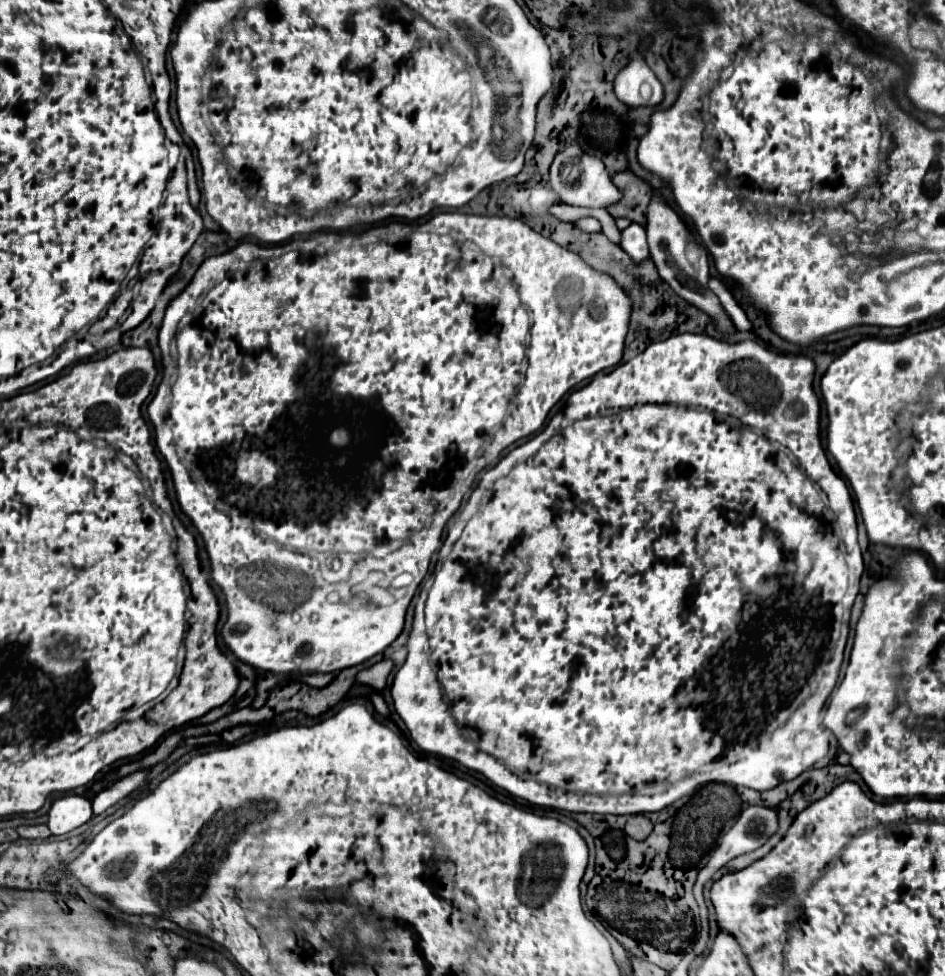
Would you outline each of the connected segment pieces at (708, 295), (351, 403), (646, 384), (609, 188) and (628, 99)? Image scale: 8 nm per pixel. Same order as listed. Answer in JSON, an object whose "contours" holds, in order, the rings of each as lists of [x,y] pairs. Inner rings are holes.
{"contours":[[[[654,196],[650,206],[648,206],[648,224],[646,224],[646,234],[648,234],[648,246],[650,246],[650,258],[654,260],[658,274],[662,276],[664,282],[670,284],[670,288],[684,298],[688,304],[692,304],[694,308],[702,310],[704,314],[710,316],[712,324],[716,326],[716,330],[722,334],[722,338],[728,338],[736,332],[730,316],[726,314],[726,310],[722,308],[720,300],[716,294],[712,294],[712,290],[708,288],[708,280],[710,280],[710,268],[708,268],[708,252],[702,246],[694,244],[692,234],[688,232],[686,224],[678,218],[678,214],[666,206],[664,198]]],[[[455,211],[455,212],[439,212],[439,213],[436,213],[436,214],[435,214],[435,215],[433,215],[433,216],[432,216],[432,217],[431,217],[431,218],[430,218],[430,219],[429,219],[429,220],[428,220],[428,221],[426,221],[426,222],[425,222],[425,223],[423,223],[423,224],[420,224],[420,225],[418,225],[418,226],[417,226],[417,227],[416,227],[416,229],[414,229],[414,230],[410,230],[410,232],[408,232],[408,234],[402,234],[402,226],[400,226],[400,224],[398,224],[398,222],[392,222],[392,224],[386,224],[386,225],[385,225],[385,226],[382,226],[382,228],[376,228],[376,226],[374,226],[374,228],[372,228],[372,230],[384,230],[384,236],[390,236],[390,238],[372,238],[372,236],[374,236],[374,234],[370,234],[370,230],[368,230],[368,232],[362,232],[362,234],[354,234],[354,233],[353,233],[353,232],[350,232],[350,231],[348,231],[348,232],[344,232],[344,233],[342,233],[342,234],[340,234],[340,236],[338,236],[338,234],[326,234],[326,232],[324,232],[324,234],[323,234],[323,232],[319,232],[319,233],[318,233],[318,234],[316,234],[316,236],[312,236],[312,238],[306,238],[306,239],[302,239],[302,240],[292,240],[292,242],[288,242],[288,244],[284,244],[284,246],[274,246],[274,248],[266,248],[266,246],[264,246],[264,245],[260,245],[260,244],[256,244],[256,243],[252,243],[252,242],[242,242],[242,244],[240,244],[240,246],[236,246],[236,248],[234,248],[234,250],[228,250],[228,252],[226,252],[226,254],[218,254],[218,256],[210,256],[210,258],[206,258],[206,260],[204,260],[204,262],[202,262],[202,264],[200,264],[200,268],[198,268],[198,270],[196,270],[196,274],[194,274],[194,278],[192,278],[192,280],[190,280],[190,284],[188,284],[188,286],[186,286],[186,288],[184,288],[184,290],[182,290],[182,292],[180,292],[180,294],[178,294],[178,296],[176,296],[176,298],[174,298],[174,300],[170,300],[170,304],[168,304],[168,308],[166,308],[166,312],[164,312],[164,320],[162,320],[162,326],[160,326],[160,330],[158,330],[158,346],[160,346],[160,350],[162,350],[162,366],[164,366],[164,381],[162,381],[162,382],[161,382],[161,383],[160,383],[160,384],[159,384],[159,385],[158,385],[158,386],[157,386],[157,388],[156,388],[156,390],[157,390],[157,391],[156,391],[156,392],[155,392],[155,394],[154,394],[154,398],[153,398],[153,399],[152,399],[152,401],[151,401],[151,402],[150,402],[150,404],[149,404],[149,405],[148,405],[148,408],[147,408],[147,413],[148,413],[148,417],[149,417],[149,420],[150,420],[150,422],[151,422],[151,424],[152,424],[152,425],[153,425],[153,427],[154,427],[154,430],[155,430],[155,431],[154,431],[154,437],[155,437],[155,439],[154,439],[154,441],[155,441],[155,446],[156,446],[156,448],[157,448],[157,450],[158,450],[158,452],[159,452],[159,453],[160,453],[160,454],[162,454],[162,456],[164,456],[164,460],[166,460],[166,466],[168,466],[168,472],[170,472],[170,476],[172,476],[172,482],[174,482],[174,490],[176,490],[176,502],[178,502],[178,506],[180,506],[180,510],[182,510],[182,514],[184,514],[184,516],[188,516],[188,520],[190,520],[190,524],[192,524],[192,526],[194,526],[194,528],[196,528],[196,530],[198,530],[198,532],[200,532],[200,536],[202,536],[202,540],[204,540],[204,548],[206,548],[206,554],[208,554],[208,562],[210,562],[210,576],[212,576],[212,580],[214,580],[214,582],[216,582],[216,584],[218,584],[218,588],[220,588],[220,590],[222,590],[222,594],[224,594],[224,600],[226,600],[226,610],[228,610],[228,616],[226,616],[226,622],[224,622],[224,624],[222,624],[222,628],[220,628],[220,636],[222,636],[222,640],[224,640],[224,644],[226,644],[226,646],[228,646],[228,648],[230,648],[230,652],[232,652],[232,654],[234,654],[234,656],[236,656],[236,658],[238,658],[238,660],[242,660],[242,662],[244,662],[244,664],[248,664],[248,666],[252,666],[252,668],[256,668],[256,670],[258,670],[258,672],[302,672],[302,674],[314,674],[314,672],[340,672],[340,670],[344,670],[344,668],[350,668],[350,666],[356,666],[356,664],[362,664],[362,662],[366,662],[366,660],[370,660],[370,658],[372,658],[372,656],[376,656],[376,654],[382,654],[382,652],[384,652],[384,650],[386,650],[386,648],[388,648],[388,646],[390,646],[390,644],[392,644],[392,642],[394,642],[394,640],[396,640],[396,638],[398,638],[398,634],[400,634],[400,632],[402,632],[402,628],[404,628],[404,616],[406,616],[406,608],[408,608],[408,604],[410,604],[410,602],[411,602],[411,601],[412,601],[412,599],[413,599],[413,597],[414,597],[414,596],[415,596],[415,595],[416,595],[416,593],[417,593],[417,592],[418,592],[418,590],[419,590],[419,587],[420,587],[420,585],[421,585],[421,582],[422,582],[422,580],[423,580],[423,579],[424,579],[424,578],[425,578],[425,577],[426,577],[426,575],[427,575],[427,572],[428,572],[428,566],[430,566],[430,564],[431,564],[431,561],[432,561],[432,558],[433,558],[433,555],[434,555],[434,554],[436,554],[436,553],[437,553],[437,552],[438,552],[438,551],[439,551],[439,549],[440,549],[440,547],[441,547],[441,545],[442,545],[442,530],[444,530],[444,526],[446,526],[446,522],[448,522],[448,520],[450,520],[450,516],[452,516],[452,514],[454,514],[454,512],[456,512],[456,510],[458,510],[458,506],[460,506],[460,502],[462,502],[462,500],[463,500],[463,498],[464,498],[464,497],[465,497],[465,495],[466,495],[466,494],[467,494],[467,492],[468,492],[468,490],[470,490],[470,489],[471,489],[471,486],[472,486],[472,484],[473,484],[473,482],[474,482],[474,480],[475,480],[475,477],[476,477],[476,475],[477,475],[477,474],[478,474],[478,473],[479,473],[479,472],[480,472],[480,471],[481,471],[481,470],[483,470],[483,469],[484,469],[484,468],[486,468],[486,467],[488,467],[488,466],[490,466],[490,465],[492,465],[492,464],[493,464],[493,463],[494,463],[494,462],[495,462],[495,461],[496,461],[496,460],[497,460],[497,459],[498,459],[498,458],[499,458],[499,457],[500,457],[500,456],[501,456],[501,454],[502,454],[502,452],[503,452],[503,451],[504,451],[504,450],[505,450],[505,449],[506,449],[506,448],[507,448],[507,447],[508,447],[508,446],[510,446],[510,444],[512,444],[512,442],[516,442],[516,440],[520,440],[520,438],[526,438],[526,436],[530,436],[530,434],[534,434],[534,432],[536,432],[536,430],[538,430],[538,428],[540,428],[540,426],[542,426],[542,424],[544,424],[544,418],[546,418],[546,416],[548,416],[548,412],[550,412],[550,410],[552,410],[552,406],[554,406],[554,404],[556,404],[556,402],[558,402],[558,400],[560,400],[560,398],[562,398],[562,396],[564,396],[564,394],[566,394],[566,392],[568,392],[568,390],[570,390],[570,388],[574,388],[574,386],[576,386],[576,384],[580,384],[580,382],[582,382],[582,380],[588,380],[588,378],[592,378],[592,376],[594,376],[594,374],[596,374],[596,372],[600,372],[600,370],[606,370],[606,368],[610,368],[610,366],[616,366],[616,364],[618,364],[618,362],[620,362],[620,360],[622,360],[622,352],[624,352],[624,338],[626,338],[626,334],[628,334],[628,324],[630,324],[630,314],[632,314],[632,302],[630,302],[630,296],[628,296],[628,294],[626,294],[626,290],[622,290],[622,286],[618,286],[618,284],[616,284],[616,282],[614,282],[614,280],[612,280],[612,278],[610,278],[610,276],[606,276],[606,274],[604,274],[604,272],[598,272],[598,270],[594,270],[594,268],[590,268],[590,266],[586,266],[586,262],[584,262],[584,260],[582,260],[582,258],[580,258],[580,256],[578,256],[578,254],[574,254],[574,252],[570,252],[570,250],[566,250],[566,248],[562,248],[562,246],[560,246],[560,244],[556,244],[556,242],[554,242],[554,240],[550,240],[550,238],[546,238],[546,236],[542,236],[542,234],[538,234],[538,232],[534,232],[534,230],[532,230],[532,228],[530,228],[530,226],[528,226],[528,224],[524,224],[524,222],[522,222],[522,220],[520,220],[520,218],[508,218],[508,216],[476,216],[476,214],[466,214],[466,213],[462,213],[462,212],[460,212],[460,211]],[[194,306],[196,306],[196,310],[194,310],[194,312],[192,312],[192,316],[194,316],[194,320],[192,320],[192,322],[190,322],[190,324],[188,324],[188,326],[186,326],[186,328],[182,328],[182,330],[180,330],[180,332],[178,332],[178,336],[176,336],[176,328],[178,328],[178,322],[180,322],[180,318],[182,318],[182,316],[184,316],[184,314],[186,314],[186,312],[188,312],[188,308],[194,308]],[[174,336],[176,336],[176,346],[178,346],[178,380],[176,380],[176,384],[172,384],[172,383],[173,383],[173,380],[174,380],[174,370],[176,370],[176,350],[174,350]],[[442,484],[444,484],[444,508],[440,508],[440,498],[442,498]],[[329,561],[341,561],[341,566],[340,566],[340,567],[339,567],[339,568],[338,568],[338,569],[334,569],[334,568],[328,568],[328,567],[325,567],[325,566],[324,566],[324,565],[326,565],[326,564],[325,564],[325,563],[328,563],[328,562],[329,562]],[[306,580],[308,580],[308,584],[312,584],[312,582],[313,582],[313,588],[310,588],[310,592],[308,592],[308,596],[306,596],[306,586],[304,586],[304,582],[306,582]],[[284,610],[294,610],[294,616],[282,616],[282,614],[280,614],[280,612],[284,612]]],[[[686,332],[686,334],[670,336],[670,338],[662,340],[662,342],[650,344],[644,352],[634,356],[630,362],[620,364],[616,370],[612,370],[608,374],[598,374],[590,384],[586,384],[580,390],[572,392],[568,396],[568,400],[566,400],[566,406],[552,416],[548,426],[538,436],[534,436],[526,444],[514,448],[510,454],[506,454],[498,462],[498,466],[494,466],[490,470],[492,472],[492,474],[490,473],[492,490],[490,488],[486,490],[486,494],[482,496],[482,502],[480,502],[480,494],[478,494],[480,490],[476,490],[474,496],[470,498],[466,510],[462,510],[458,514],[456,522],[448,528],[448,536],[446,536],[442,548],[448,548],[448,552],[452,548],[452,552],[446,558],[446,562],[440,568],[440,572],[436,574],[434,586],[430,588],[430,594],[428,594],[428,600],[426,600],[426,630],[412,628],[407,643],[408,654],[406,662],[396,672],[394,682],[392,682],[394,708],[400,714],[400,718],[404,720],[412,740],[424,752],[452,758],[463,767],[484,774],[490,780],[491,785],[504,788],[513,798],[515,796],[530,802],[530,804],[538,804],[538,806],[546,806],[546,808],[568,810],[568,812],[592,812],[592,814],[644,814],[644,812],[658,812],[658,810],[671,805],[674,800],[685,796],[693,796],[699,788],[710,782],[726,782],[730,786],[748,786],[748,788],[754,788],[754,790],[770,790],[776,784],[780,784],[782,780],[792,780],[792,778],[800,776],[804,770],[808,770],[820,758],[824,758],[828,754],[828,736],[824,732],[820,712],[822,712],[822,706],[824,706],[824,702],[830,696],[832,688],[838,682],[838,672],[840,672],[840,666],[842,666],[844,646],[846,646],[849,635],[851,608],[858,595],[858,582],[860,582],[860,576],[862,576],[865,566],[862,554],[860,554],[860,546],[858,546],[857,518],[854,504],[850,500],[850,492],[848,492],[846,484],[842,484],[842,478],[830,468],[830,462],[828,462],[828,458],[824,454],[824,448],[822,448],[822,442],[820,442],[820,402],[818,402],[818,396],[812,390],[812,376],[814,376],[814,362],[810,358],[806,358],[806,356],[778,354],[778,352],[768,350],[768,348],[764,348],[764,346],[752,342],[752,340],[738,342],[738,344],[728,344],[724,340],[716,340],[716,338],[710,338],[706,334],[690,334],[690,332]],[[504,468],[510,468],[510,474],[504,474],[502,472]],[[438,682],[444,688],[450,704],[452,704],[452,698],[454,698],[452,714],[464,714],[464,730],[466,730],[468,736],[474,738],[474,742],[470,738],[462,736],[460,728],[456,726],[452,714],[450,714],[450,706],[442,700],[442,688],[438,686]],[[792,700],[794,700],[792,705],[797,705],[797,707],[790,714],[790,718],[786,720],[786,724],[782,724],[782,726],[774,728],[772,732],[768,732],[772,728],[772,724],[776,722],[780,710],[790,706]]],[[[572,144],[556,154],[556,158],[550,166],[550,186],[560,196],[560,200],[570,206],[608,208],[610,204],[620,200],[620,192],[612,184],[604,162],[598,156],[582,150],[582,146],[578,146],[578,144]]],[[[642,54],[634,56],[626,68],[616,74],[614,94],[626,106],[656,106],[662,102],[662,84],[648,68]]]]}

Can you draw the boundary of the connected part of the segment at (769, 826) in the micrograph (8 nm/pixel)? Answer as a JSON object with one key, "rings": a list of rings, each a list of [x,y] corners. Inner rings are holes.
{"rings":[[[748,806],[742,810],[742,814],[738,816],[738,820],[734,822],[734,826],[720,838],[710,862],[700,870],[696,886],[694,886],[694,896],[698,900],[698,904],[706,904],[704,902],[704,884],[714,876],[714,872],[718,872],[724,864],[728,864],[732,858],[752,852],[756,848],[760,848],[762,844],[766,844],[766,840],[778,830],[778,812],[774,808],[766,808],[766,806]]]}

